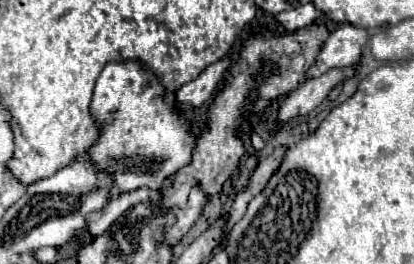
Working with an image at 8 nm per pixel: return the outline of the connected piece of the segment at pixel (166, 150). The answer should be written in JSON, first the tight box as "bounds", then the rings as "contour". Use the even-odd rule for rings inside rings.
{"bounds":[89,63,195,195],"contour":[[[109,63],[95,85],[93,103],[95,119],[101,123],[101,137],[89,149],[91,161],[105,171],[115,173],[111,195],[135,191],[139,187],[159,189],[167,175],[187,165],[195,147],[195,137],[189,133],[189,121],[175,109],[173,101],[165,99],[159,81],[145,73],[139,63]]]}

